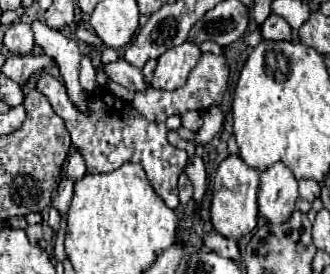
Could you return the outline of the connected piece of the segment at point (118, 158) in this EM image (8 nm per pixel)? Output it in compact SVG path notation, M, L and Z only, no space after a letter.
M43 72L37 78L35 88L47 96L53 110L65 120L65 126L67 126L71 140L73 140L73 148L77 152L81 152L81 156L85 160L87 174L113 172L115 168L119 168L125 162L141 164L147 174L149 184L163 198L163 202L173 210L179 206L177 178L187 164L187 152L179 150L167 142L167 128L163 122L147 120L129 102L117 98L107 88L99 88L93 94L83 90L87 96L87 110L79 110L69 100L65 84L47 72Z

